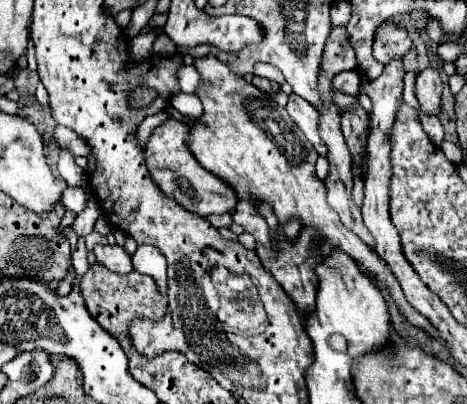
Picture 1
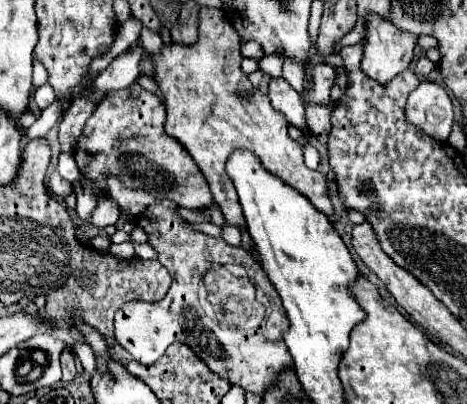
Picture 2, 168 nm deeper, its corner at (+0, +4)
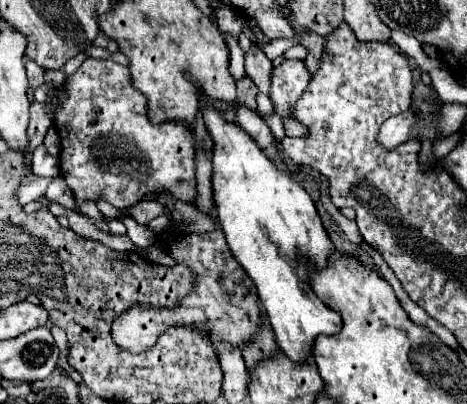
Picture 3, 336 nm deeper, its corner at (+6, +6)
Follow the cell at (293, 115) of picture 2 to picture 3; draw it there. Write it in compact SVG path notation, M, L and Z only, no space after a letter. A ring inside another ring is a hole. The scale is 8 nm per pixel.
M252 45L250 51L246 53L246 73L256 83L258 91L264 95L268 95L272 89L272 81L270 81L272 69L274 69L272 61L256 45Z

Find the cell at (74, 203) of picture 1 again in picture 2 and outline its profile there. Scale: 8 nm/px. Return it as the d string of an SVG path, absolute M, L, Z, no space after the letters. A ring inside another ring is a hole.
M50 173L50 177L48 177L48 187L50 187L56 195L60 195L60 197L64 197L64 195L68 195L68 193L72 191L72 185L70 185L68 181L60 179L58 173Z

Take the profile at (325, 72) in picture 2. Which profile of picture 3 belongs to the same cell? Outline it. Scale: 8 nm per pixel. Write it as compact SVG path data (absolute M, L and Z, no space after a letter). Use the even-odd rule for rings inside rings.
M286 59L282 65L274 67L272 71L272 93L270 99L284 123L288 137L306 137L306 127L292 117L292 109L302 97L302 93L308 89L312 75L306 69L304 61L298 59Z

